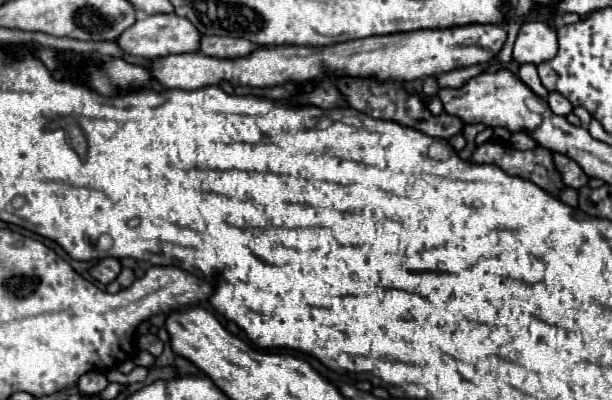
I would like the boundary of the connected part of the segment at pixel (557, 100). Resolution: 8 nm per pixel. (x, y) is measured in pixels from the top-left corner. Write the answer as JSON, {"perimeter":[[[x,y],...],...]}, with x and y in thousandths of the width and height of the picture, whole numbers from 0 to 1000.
{"perimeter":[[[899,230],[899,240],[895,240],[895,265],[899,265],[899,275],[902,275],[905,285],[912,285],[912,290],[928,290],[928,285],[935,280],[935,260],[931,260],[918,235],[912,235],[912,230]]]}

